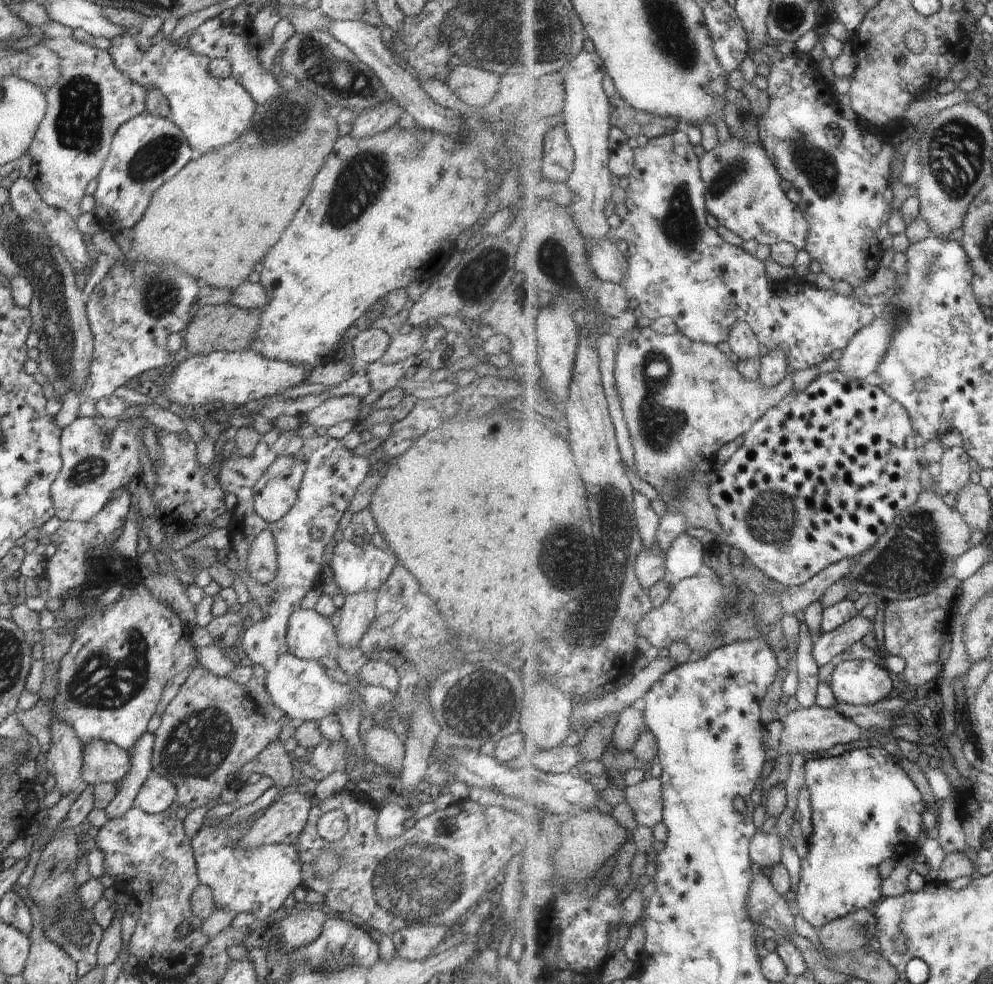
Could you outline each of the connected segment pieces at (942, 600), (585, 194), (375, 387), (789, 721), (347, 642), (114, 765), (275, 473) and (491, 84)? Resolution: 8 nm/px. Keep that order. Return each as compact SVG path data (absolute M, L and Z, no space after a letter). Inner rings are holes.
M960 577L949 578L927 595L888 602L886 606L885 641L882 650L885 654L900 655L907 660L904 679L909 684L924 686L932 680L938 680L943 669L942 648L946 644L944 620L948 620L952 600L961 594L963 580Z
M582 51L580 56L577 56L560 72L565 76L565 87L567 90L563 116L576 153L575 169L568 182L572 192L574 192L570 208L586 240L596 242L606 241L610 239L609 234L612 230L610 222L608 222L608 216L606 216L606 209L608 210L608 207L612 207L610 198L614 196L615 189L614 180L612 180L612 175L614 174L610 166L612 156L610 139L611 130L614 127L612 123L614 108L611 104L611 98L608 98L608 94L604 90L604 78L606 78L606 74L608 73L607 64L598 52Z
M417 356L405 358L391 365L382 364L380 361L368 363L367 375L370 379L370 392L362 398L362 404L372 407L382 394L396 387L400 379L406 376L406 372L414 364L418 364Z
M818 705L812 708L802 707L789 713L784 720L784 730L780 742L781 749L786 748L788 754L803 754L804 752L824 752L838 744L854 742L858 732L858 726L853 720L845 717L837 708L827 709Z
M360 591L345 595L341 607L341 620L335 628L335 635L345 650L356 648L357 642L375 618L377 591Z
M90 741L82 751L80 781L89 785L115 783L128 772L129 754L117 744Z
M276 459L252 489L255 511L271 523L286 516L296 502L304 473L302 459Z
M472 64L450 68L445 83L470 108L487 105L498 92L501 76Z

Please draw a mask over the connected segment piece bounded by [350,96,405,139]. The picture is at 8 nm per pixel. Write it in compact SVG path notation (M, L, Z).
M390 96L389 101L381 102L379 107L362 111L353 124L350 135L356 138L370 138L387 128L398 125L405 110Z

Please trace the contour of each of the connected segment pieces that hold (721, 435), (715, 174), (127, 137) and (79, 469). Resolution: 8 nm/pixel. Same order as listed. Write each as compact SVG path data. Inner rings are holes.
M635 326L627 330L620 338L616 352L615 376L617 390L622 401L621 406L636 451L634 456L636 470L644 480L656 486L659 498L668 505L668 512L661 517L658 531L659 543L668 554L677 538L688 533L691 527L689 516L680 508L681 504L677 501L678 491L669 489L669 487L675 487L673 479L677 475L693 477L696 481L712 477L712 474L716 472L714 467L716 452L722 448L722 445L752 431L754 425L764 418L772 407L787 398L793 391L794 382L791 376L774 386L768 386L764 381L747 379L740 372L739 365L732 362L730 355L722 352L718 346L692 340L682 332L675 335L663 335L651 326ZM642 426L646 432L652 432L652 434L642 436L640 432Z
M733 135L730 142L704 153L701 169L707 184L707 208L720 224L744 240L757 240L770 247L790 241L799 250L806 248L811 224L784 192L781 171L763 144L744 145L742 138Z
M144 112L126 121L113 136L93 194L94 214L100 228L114 236L124 228L135 227L158 188L196 157L184 133L172 120Z
M79 417L61 430L60 444L62 468L52 483L50 494L54 505L55 516L61 521L86 522L98 512L118 489L127 489L127 484L133 476L142 469L141 452L144 451L142 443L143 432L136 429L132 423L118 419L105 419L104 417Z

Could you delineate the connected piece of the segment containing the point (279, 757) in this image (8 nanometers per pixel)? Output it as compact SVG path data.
M276 739L269 742L260 754L251 758L240 770L238 778L244 779L253 772L260 772L262 775L270 776L274 785L280 786L284 790L296 787L296 782L292 776L290 767L292 755L284 749L285 744Z

